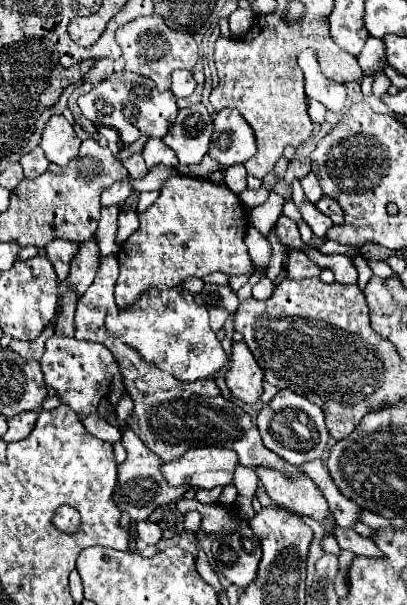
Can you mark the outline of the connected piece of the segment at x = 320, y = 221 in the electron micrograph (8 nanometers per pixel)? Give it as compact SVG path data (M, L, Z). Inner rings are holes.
M293 182L293 202L295 202L295 206L299 208L303 220L309 224L309 228L313 230L315 236L321 238L321 236L333 226L331 218L329 218L329 216L323 216L323 212L319 212L319 210L307 200L307 196L303 194L299 182Z

